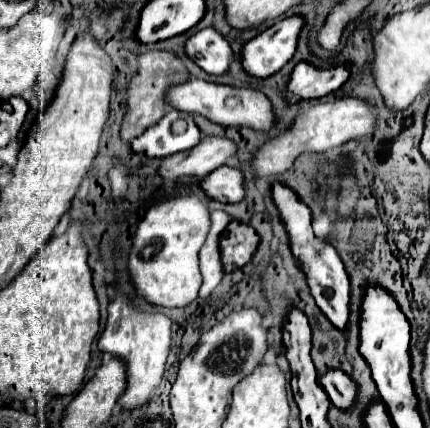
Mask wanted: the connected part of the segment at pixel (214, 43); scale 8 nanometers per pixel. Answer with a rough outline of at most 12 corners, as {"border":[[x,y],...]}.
{"border":[[215,28],[191,36],[185,50],[209,74],[233,62],[227,38]]}

